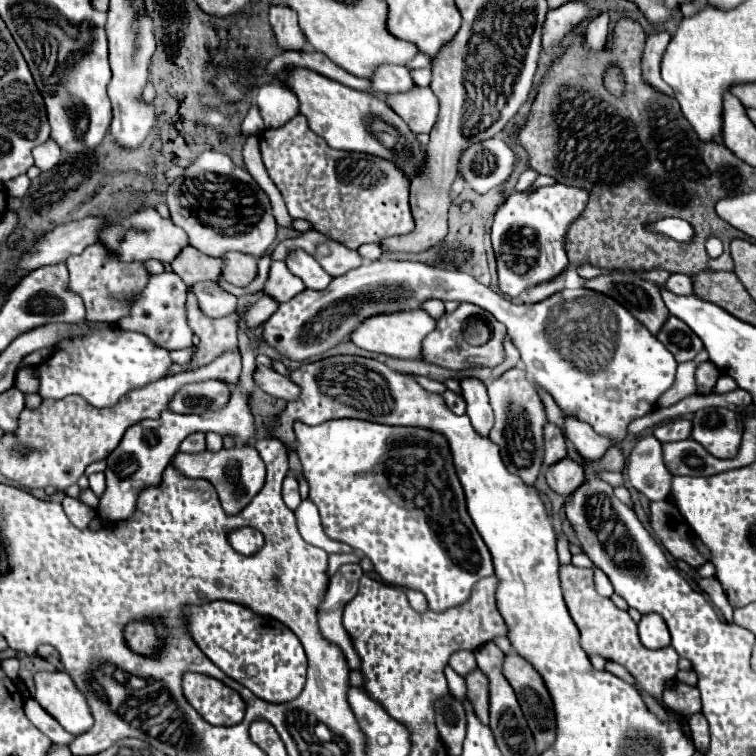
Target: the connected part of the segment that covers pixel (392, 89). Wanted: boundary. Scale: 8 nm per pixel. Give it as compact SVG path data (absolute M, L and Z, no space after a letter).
M380 66L376 70L376 76L372 78L372 84L378 92L388 94L400 94L412 90L416 84L404 66Z

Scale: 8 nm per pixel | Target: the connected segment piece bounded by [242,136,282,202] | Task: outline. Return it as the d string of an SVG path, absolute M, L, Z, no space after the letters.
M248 136L248 138L246 138L246 144L244 144L244 150L242 150L242 156L244 156L246 170L248 170L248 172L252 174L252 178L258 182L258 186L262 186L262 190L272 198L270 202L276 202L278 198L282 198L282 194L278 192L278 188L274 186L274 182L272 182L270 176L266 174L266 168L264 168L262 156L260 156L258 136Z

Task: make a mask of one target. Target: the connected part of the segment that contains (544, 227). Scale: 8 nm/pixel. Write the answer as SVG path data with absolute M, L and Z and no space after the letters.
M554 184L542 188L528 188L514 192L506 204L496 212L492 224L492 248L498 262L500 288L508 296L518 296L524 288L546 282L566 270L566 232L582 214L590 200L584 188Z

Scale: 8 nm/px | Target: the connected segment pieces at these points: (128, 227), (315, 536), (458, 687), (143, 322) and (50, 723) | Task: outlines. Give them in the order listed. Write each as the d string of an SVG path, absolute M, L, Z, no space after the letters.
M146 208L138 214L132 214L130 218L122 218L120 222L110 224L106 230L102 230L100 242L104 242L110 250L114 250L126 262L132 262L132 260L146 262L150 258L156 258L164 264L170 264L182 252L184 246L190 246L186 234L178 226L174 226L170 220L164 220L154 208Z
M304 500L294 514L296 514L296 520L298 520L298 530L300 530L302 538L304 538L308 544L320 546L320 548L326 550L328 554L352 550L350 546L346 546L346 544L342 544L342 542L336 542L336 540L332 540L332 538L328 538L328 536L324 534L322 526L320 526L318 510L316 510L316 506L314 506L310 500Z
M448 666L448 668L446 668L446 680L448 680L450 694L452 694L456 700L462 700L462 698L464 698L464 678L458 676L458 674Z
M164 272L164 274L152 276L146 290L142 290L142 294L136 298L130 314L126 318L118 320L120 328L142 332L152 342L158 342L158 346L166 346L168 350L192 346L192 330L186 324L186 312L184 312L186 290L188 290L188 286L174 272Z
M28 698L24 708L26 708L28 720L30 720L40 732L44 732L52 742L72 742L72 740L74 740L74 736L68 734L34 698Z

